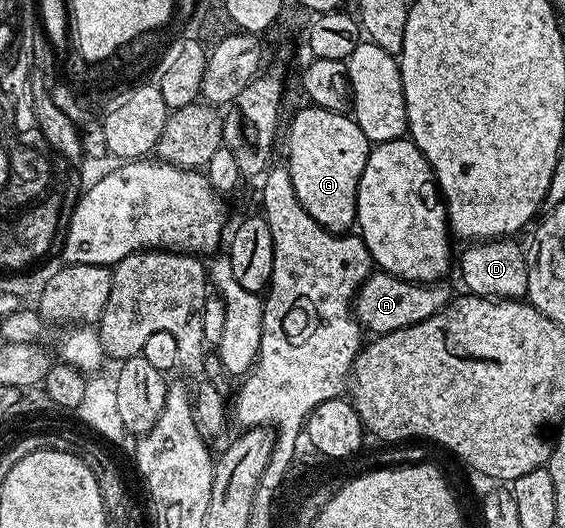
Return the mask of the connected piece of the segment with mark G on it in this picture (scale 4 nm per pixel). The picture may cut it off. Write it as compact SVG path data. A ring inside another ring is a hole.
M305 105L290 121L287 166L291 185L295 185L295 197L299 197L299 205L328 231L345 233L356 224L359 177L367 165L370 150L363 129L340 111Z

